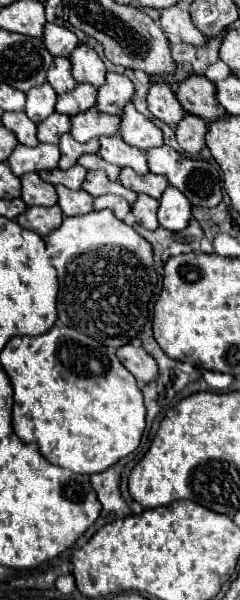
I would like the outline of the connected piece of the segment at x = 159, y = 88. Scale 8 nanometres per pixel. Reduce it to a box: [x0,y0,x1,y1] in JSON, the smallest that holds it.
[148,84,186,124]

